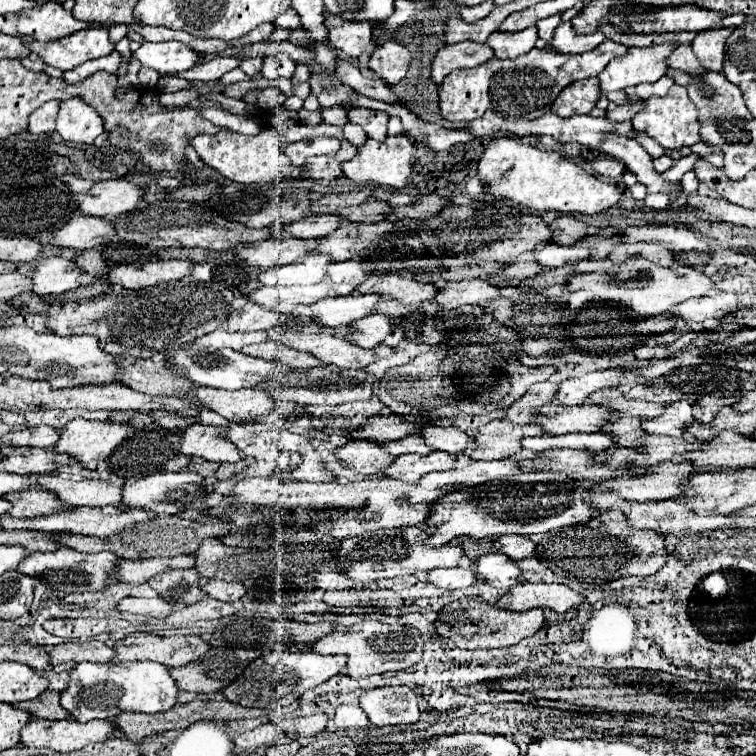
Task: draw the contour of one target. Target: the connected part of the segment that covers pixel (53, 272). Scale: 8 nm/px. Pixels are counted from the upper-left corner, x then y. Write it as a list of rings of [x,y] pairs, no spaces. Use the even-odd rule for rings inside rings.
[[[63,256],[41,260],[35,264],[33,292],[39,296],[49,296],[75,290],[81,286],[83,274],[85,272],[75,264],[75,260],[67,260]]]

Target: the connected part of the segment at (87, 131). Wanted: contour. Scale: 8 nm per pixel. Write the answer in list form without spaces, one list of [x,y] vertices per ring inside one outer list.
[[[77,96],[61,102],[57,116],[57,132],[67,142],[93,144],[93,140],[105,132],[103,118],[89,106],[83,104]]]

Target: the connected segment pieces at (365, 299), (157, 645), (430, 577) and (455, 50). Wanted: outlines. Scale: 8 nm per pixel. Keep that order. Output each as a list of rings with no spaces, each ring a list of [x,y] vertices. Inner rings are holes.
[[[359,294],[359,296],[331,296],[311,306],[311,318],[325,326],[349,326],[355,320],[375,312],[381,296]]]
[[[135,632],[115,644],[113,662],[153,660],[169,668],[185,666],[199,660],[209,650],[209,644],[195,634],[187,636],[155,636],[147,632]]]
[[[455,566],[455,568],[439,568],[439,570],[431,570],[423,576],[427,582],[439,586],[439,588],[447,588],[447,590],[453,590],[453,588],[467,588],[471,584],[475,584],[479,580],[479,576],[475,576],[475,570],[471,568],[461,568],[461,566]]]
[[[457,42],[445,44],[431,62],[431,80],[441,84],[443,78],[457,68],[475,68],[493,58],[493,50],[477,42]]]

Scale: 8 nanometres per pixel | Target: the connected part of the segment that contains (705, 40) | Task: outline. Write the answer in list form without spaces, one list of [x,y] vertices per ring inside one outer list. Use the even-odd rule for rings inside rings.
[[[711,28],[695,36],[691,46],[703,68],[723,72],[723,48],[731,32],[733,28]]]

